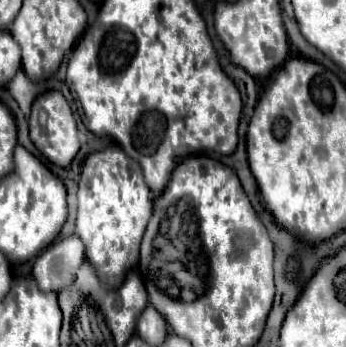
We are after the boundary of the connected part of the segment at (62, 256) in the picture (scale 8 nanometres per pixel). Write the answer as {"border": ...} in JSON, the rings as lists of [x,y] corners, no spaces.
{"border":[[[78,235],[56,239],[36,259],[32,275],[42,291],[60,291],[76,277],[84,261],[84,245]]]}

